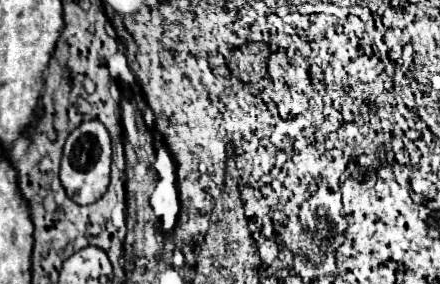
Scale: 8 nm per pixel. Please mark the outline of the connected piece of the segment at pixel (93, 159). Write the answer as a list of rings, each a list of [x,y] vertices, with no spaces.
[[[83,121],[65,143],[63,159],[61,159],[61,183],[77,205],[91,205],[97,199],[101,199],[109,185],[109,173],[111,173],[111,137],[109,131],[101,121]]]

